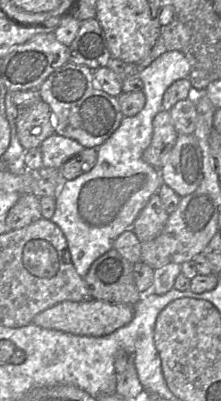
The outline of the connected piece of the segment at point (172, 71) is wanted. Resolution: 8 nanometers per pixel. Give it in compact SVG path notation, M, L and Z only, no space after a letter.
M179 51L162 54L140 71L139 79L143 82L142 92L146 98L144 108L135 116L124 117L118 129L97 147L97 162L89 172L73 180L68 180L59 187L55 197L56 209L50 221L55 223L64 233L72 263L81 277L87 274L96 259L113 249L113 244L119 235L133 227L135 220L150 197L157 194L159 188L163 185L160 171L147 164L142 155L151 143L153 119L162 110L162 99L165 91L175 81L189 79L189 74L190 64L185 55Z

